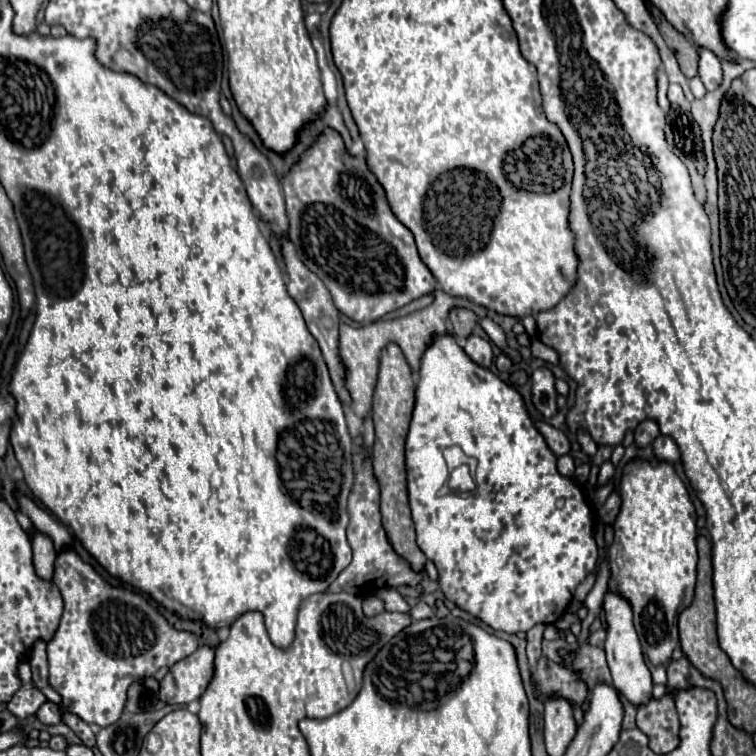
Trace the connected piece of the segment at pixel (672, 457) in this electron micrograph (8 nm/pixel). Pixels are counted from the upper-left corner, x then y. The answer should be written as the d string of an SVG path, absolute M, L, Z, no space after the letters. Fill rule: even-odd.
M659 435L653 441L653 451L655 457L659 461L669 461L669 463L677 463L679 461L679 447L677 443L673 443L673 439L669 439L667 435Z

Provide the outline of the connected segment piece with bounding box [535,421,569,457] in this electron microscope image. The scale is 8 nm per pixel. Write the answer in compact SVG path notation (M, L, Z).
M537 421L535 425L537 425L539 433L545 437L545 441L547 441L547 445L549 445L549 449L551 449L557 457L559 457L559 455L569 453L569 439L565 437L565 433L563 433L563 431L555 429L553 425L549 425L549 423L545 423L545 421Z

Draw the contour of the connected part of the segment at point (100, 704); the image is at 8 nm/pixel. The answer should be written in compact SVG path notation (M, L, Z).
M63 549L55 561L55 577L53 583L59 587L65 611L61 623L47 643L47 659L49 659L49 683L61 695L61 703L85 723L95 723L99 727L107 727L115 723L123 709L127 687L137 681L151 677L161 667L171 667L179 659L191 655L199 647L199 639L189 631L177 631L169 625L169 621L159 613L155 605L151 605L141 593L127 587L109 585L89 563L85 563L73 549Z

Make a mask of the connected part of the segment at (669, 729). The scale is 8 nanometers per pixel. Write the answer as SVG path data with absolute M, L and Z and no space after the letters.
M671 693L663 699L651 699L647 705L637 709L637 727L649 735L649 747L665 755L679 745L679 717Z

